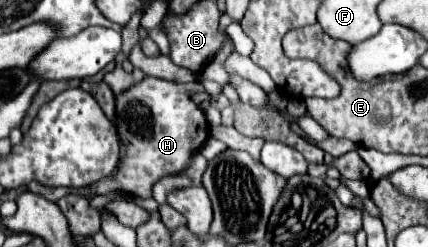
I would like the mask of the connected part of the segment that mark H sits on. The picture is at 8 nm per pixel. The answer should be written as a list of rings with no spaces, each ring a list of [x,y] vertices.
[[[145,77],[125,93],[117,95],[117,131],[123,143],[127,143],[127,157],[115,177],[105,177],[93,187],[65,189],[65,187],[43,187],[31,183],[27,189],[49,201],[61,199],[65,193],[95,193],[103,195],[109,191],[127,191],[139,199],[151,199],[153,185],[167,175],[179,175],[189,167],[193,153],[207,141],[207,117],[205,111],[191,99],[193,91],[203,89],[201,83],[175,83],[157,77]]]

